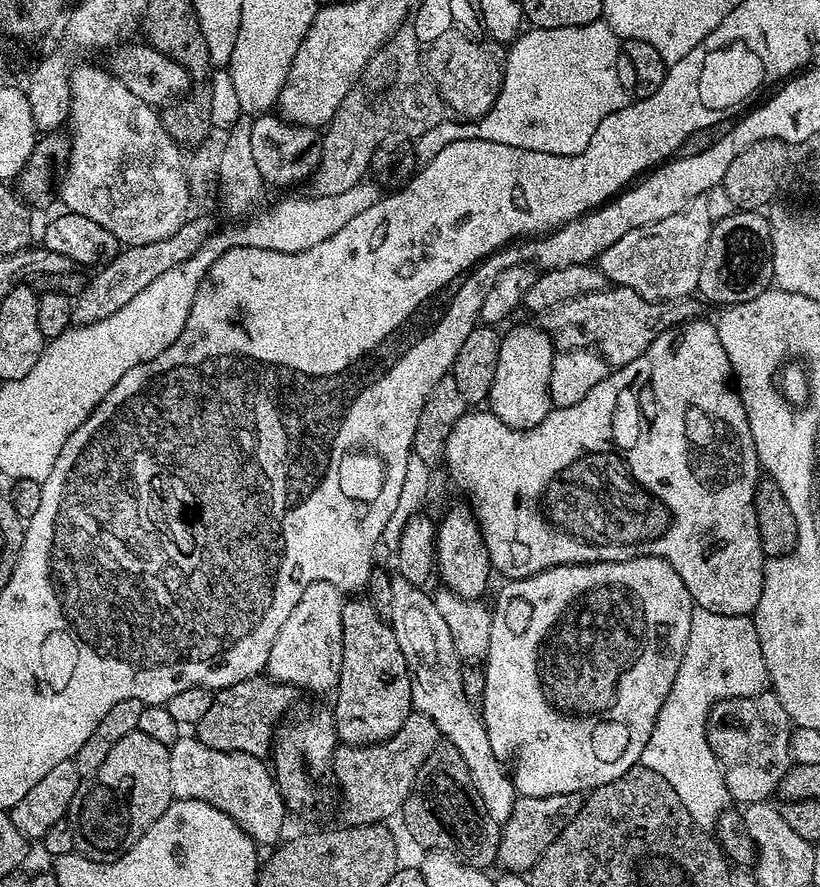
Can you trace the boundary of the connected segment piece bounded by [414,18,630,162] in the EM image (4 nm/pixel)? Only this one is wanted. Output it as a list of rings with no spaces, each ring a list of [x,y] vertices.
[[[602,18],[586,26],[529,27],[521,31],[507,49],[504,81],[492,109],[478,120],[451,120],[426,130],[426,134],[415,137],[415,154],[426,162],[434,158],[434,154],[442,150],[442,146],[450,146],[450,142],[459,140],[502,142],[502,146],[518,146],[522,150],[538,150],[542,154],[559,156],[582,154],[582,150],[586,150],[588,145],[588,137],[594,134],[598,122],[602,122],[606,114],[614,114],[629,103],[630,92],[628,96],[620,81],[620,64],[622,68],[622,41]]]

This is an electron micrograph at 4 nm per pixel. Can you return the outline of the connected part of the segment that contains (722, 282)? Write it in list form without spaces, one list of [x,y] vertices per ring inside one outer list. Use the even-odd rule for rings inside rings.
[[[729,211],[729,216],[724,216],[715,221],[710,230],[710,238],[706,238],[706,254],[702,254],[702,266],[698,270],[698,286],[696,292],[705,301],[719,306],[731,306],[750,302],[750,298],[758,298],[758,294],[767,292],[773,287],[772,279],[772,227],[768,224],[767,215],[763,211],[742,212]]]

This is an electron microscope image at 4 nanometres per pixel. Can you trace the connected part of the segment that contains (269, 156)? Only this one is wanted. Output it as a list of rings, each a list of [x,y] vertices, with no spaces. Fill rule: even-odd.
[[[260,114],[251,127],[251,152],[263,183],[288,188],[309,179],[322,158],[322,136],[317,129],[292,124],[279,114]]]

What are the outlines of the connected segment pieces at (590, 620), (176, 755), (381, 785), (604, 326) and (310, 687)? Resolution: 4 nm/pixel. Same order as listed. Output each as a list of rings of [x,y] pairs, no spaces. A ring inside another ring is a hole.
[[[639,556],[605,564],[567,564],[521,580],[508,580],[505,585],[496,596],[496,608],[494,604],[491,609],[490,650],[483,665],[486,686],[482,715],[494,754],[502,762],[516,759],[516,765],[511,765],[510,775],[520,796],[549,796],[568,792],[584,794],[606,782],[614,782],[614,778],[640,764],[640,755],[642,750],[646,750],[646,742],[650,742],[658,710],[662,710],[662,702],[666,702],[666,696],[674,686],[674,678],[678,678],[678,666],[690,638],[690,618],[694,611],[686,582],[678,578],[678,570],[674,570],[670,562],[657,556]]]
[[[184,734],[169,747],[170,754],[170,790],[178,800],[201,800],[234,818],[239,828],[252,839],[257,846],[281,843],[284,832],[286,809],[284,799],[276,785],[275,775],[261,757],[210,750],[195,735]]]
[[[413,711],[411,716],[402,722],[402,730],[394,734],[390,739],[383,740],[380,744],[367,744],[361,748],[351,746],[337,747],[332,756],[332,775],[338,789],[339,799],[344,800],[344,816],[349,825],[359,826],[361,824],[383,825],[392,815],[399,813],[404,807],[406,798],[418,778],[418,770],[422,770],[422,762],[430,758],[437,744],[441,743],[442,737],[438,726],[430,722],[421,712]]]
[[[605,286],[601,292],[584,294],[551,309],[546,316],[546,331],[557,349],[591,348],[608,363],[609,369],[615,370],[634,362],[658,334],[676,324],[697,319],[701,315],[699,303],[696,298],[647,300],[629,288]]]
[[[314,582],[302,590],[302,598],[290,610],[290,618],[278,630],[274,646],[270,646],[267,675],[293,689],[305,688],[308,692],[328,692],[335,689],[342,666],[342,610],[345,593],[339,592],[330,582]]]

